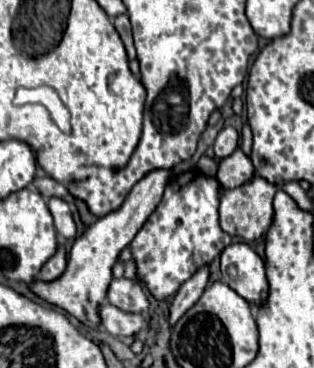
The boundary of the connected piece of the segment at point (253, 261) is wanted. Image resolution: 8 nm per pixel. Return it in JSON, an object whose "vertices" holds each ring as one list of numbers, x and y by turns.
{"vertices":[[245,242,229,244,221,252,223,282,249,302,261,304,267,298,269,284,261,256]]}

